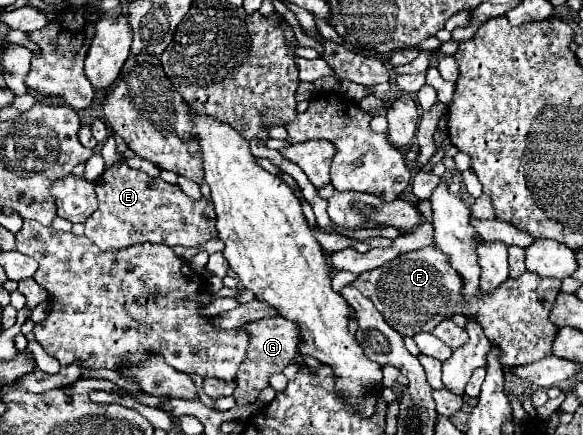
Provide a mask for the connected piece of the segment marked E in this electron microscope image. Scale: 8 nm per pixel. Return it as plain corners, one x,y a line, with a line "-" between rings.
116,163
112,165
98,181
96,181
96,193
98,193
98,209
86,219
86,237
92,239
100,249
122,249
134,243
164,243
170,247
184,245
184,247
200,247
208,239
216,237
214,229
214,219
206,217
204,211
212,203
210,199
202,197
198,201
190,199
178,185
170,185
162,181
160,177
154,179
142,171
130,169
126,163

